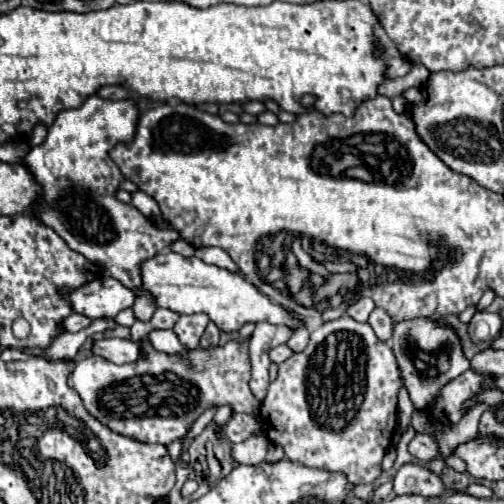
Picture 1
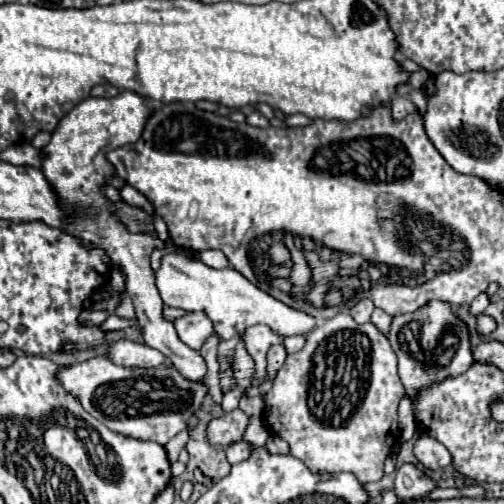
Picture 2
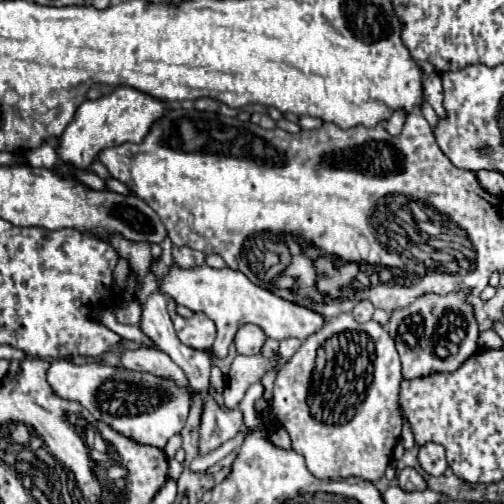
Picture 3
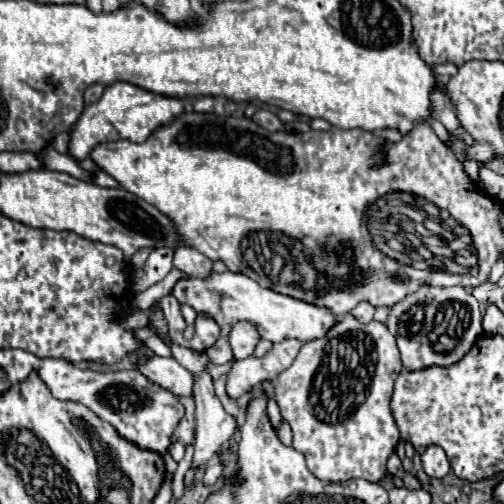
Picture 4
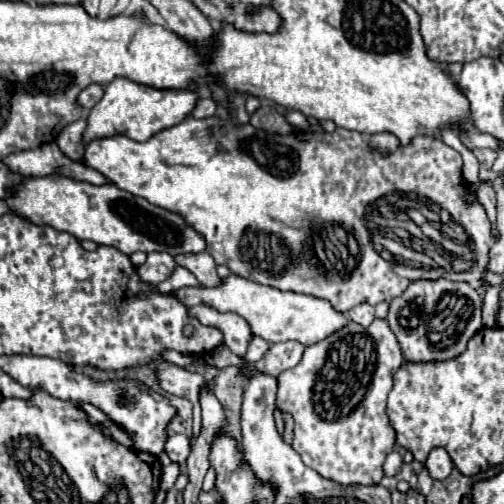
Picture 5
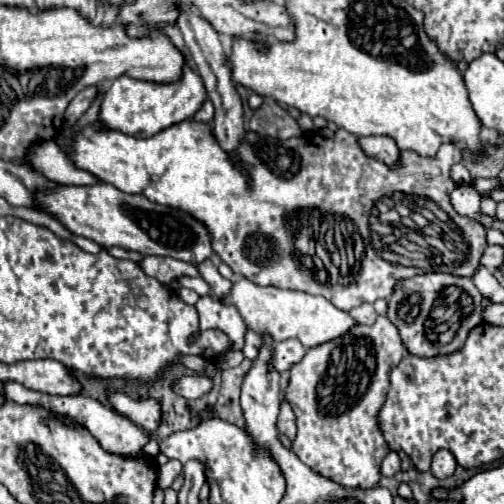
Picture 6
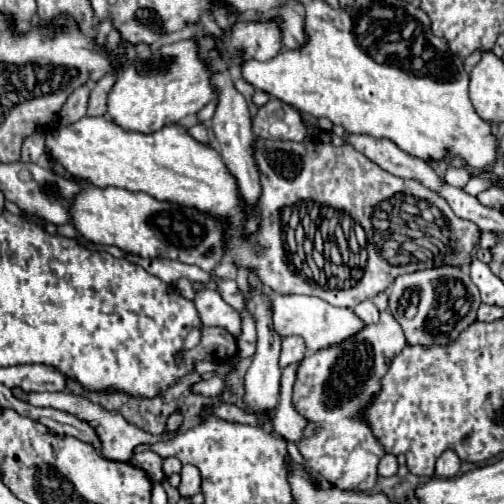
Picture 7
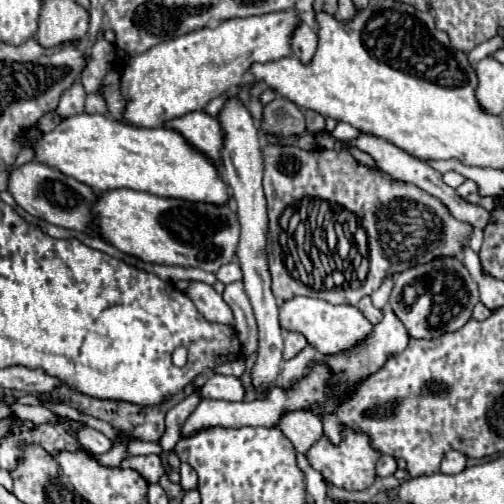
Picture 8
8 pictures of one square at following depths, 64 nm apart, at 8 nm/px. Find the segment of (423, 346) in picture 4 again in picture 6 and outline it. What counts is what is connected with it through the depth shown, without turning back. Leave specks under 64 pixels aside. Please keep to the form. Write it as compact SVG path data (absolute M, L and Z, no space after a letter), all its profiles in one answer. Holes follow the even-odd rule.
M440 272L440 274L422 274L422 276L408 278L408 280L400 280L400 284L396 284L396 292L392 292L392 296L388 300L386 316L400 330L400 336L402 336L406 350L416 354L416 356L428 358L428 356L450 354L450 352L460 350L464 346L468 332L482 322L480 310L482 310L482 294L472 284L472 278L452 276L452 274Z

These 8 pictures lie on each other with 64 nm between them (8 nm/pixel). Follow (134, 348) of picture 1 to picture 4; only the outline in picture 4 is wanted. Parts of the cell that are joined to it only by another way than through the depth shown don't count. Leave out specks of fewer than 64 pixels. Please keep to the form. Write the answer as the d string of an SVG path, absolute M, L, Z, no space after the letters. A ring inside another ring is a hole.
M154 356L150 360L146 360L144 364L138 364L140 372L144 376L148 376L154 384L162 386L164 390L176 394L176 396L184 396L190 398L194 394L194 376L192 372L188 372L182 364L178 364L174 358L160 358Z

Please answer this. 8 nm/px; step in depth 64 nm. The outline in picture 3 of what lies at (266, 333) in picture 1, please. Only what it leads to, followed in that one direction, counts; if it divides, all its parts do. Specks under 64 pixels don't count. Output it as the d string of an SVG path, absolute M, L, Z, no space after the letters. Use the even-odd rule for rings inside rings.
M244 324L234 336L236 352L238 354L260 354L260 348L262 348L264 340L266 340L266 336L258 326Z

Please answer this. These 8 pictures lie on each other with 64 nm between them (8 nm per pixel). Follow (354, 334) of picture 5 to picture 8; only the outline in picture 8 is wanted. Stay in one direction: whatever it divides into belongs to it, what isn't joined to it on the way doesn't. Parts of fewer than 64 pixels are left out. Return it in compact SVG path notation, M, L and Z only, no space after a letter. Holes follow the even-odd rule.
M386 306L386 308L384 308L384 318L382 318L382 322L374 326L374 332L372 332L360 346L356 346L356 348L352 348L350 352L344 352L344 354L328 356L328 358L324 358L324 360L314 360L314 362L324 362L324 364L328 364L330 370L332 370L332 378L330 378L330 388L328 388L328 400L326 400L326 404L322 404L322 406L312 406L312 412L314 412L314 414L332 412L332 410L334 410L334 400L338 400L338 398L350 394L350 392L354 390L354 386L356 386L362 378L374 374L390 356L400 354L400 352L408 346L408 340L410 340L408 330L404 328L404 324L400 324L400 318L392 312L392 308ZM344 430L342 432L342 442L338 446L330 444L328 438L322 438L320 442L316 442L310 448L306 458L308 458L310 466L314 470L318 470L324 476L324 480L332 482L334 486L344 488L344 490L364 490L376 478L376 470L374 468L376 468L376 460L380 458L380 452L370 448L370 442L368 442L366 434L356 434L356 432Z

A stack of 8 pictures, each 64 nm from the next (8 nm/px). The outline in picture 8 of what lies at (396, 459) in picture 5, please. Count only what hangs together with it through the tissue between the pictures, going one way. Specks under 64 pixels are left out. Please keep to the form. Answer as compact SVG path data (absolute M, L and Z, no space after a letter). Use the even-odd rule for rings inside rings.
M382 456L376 464L376 474L378 476L390 476L396 470L396 460L392 456Z

